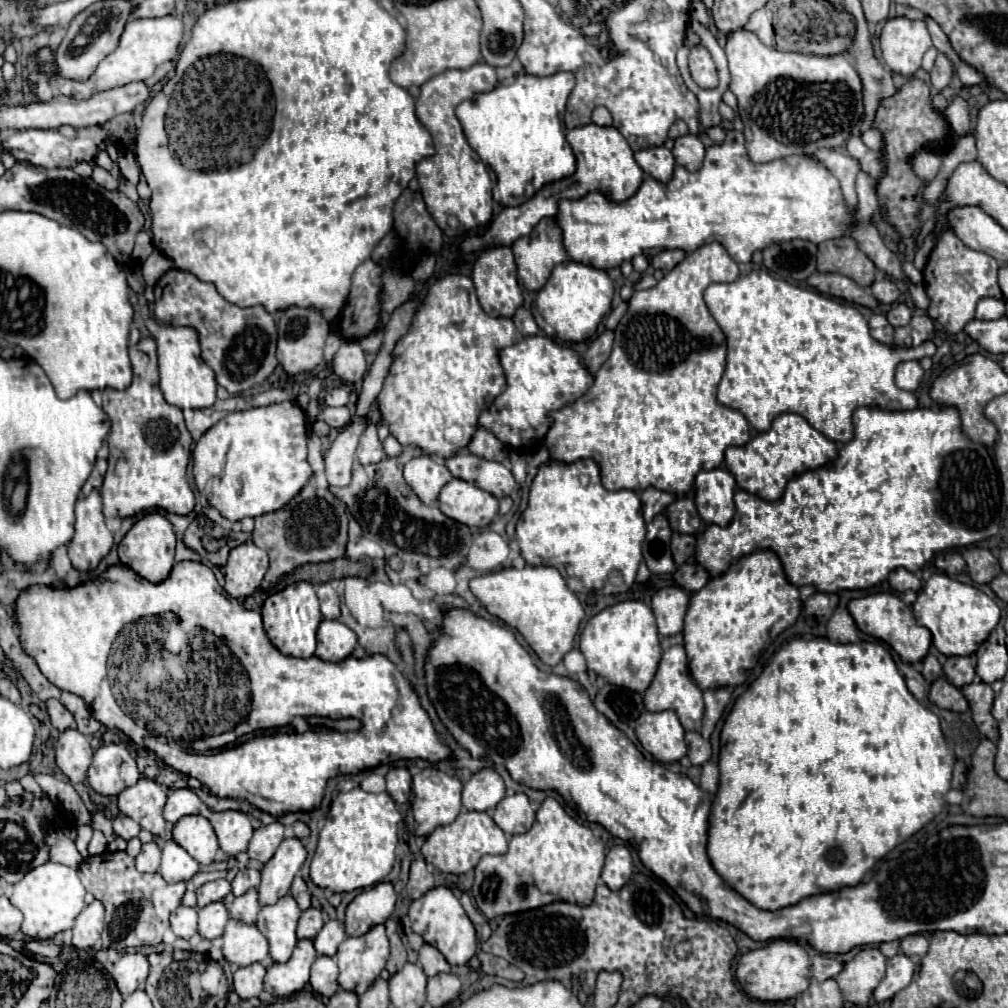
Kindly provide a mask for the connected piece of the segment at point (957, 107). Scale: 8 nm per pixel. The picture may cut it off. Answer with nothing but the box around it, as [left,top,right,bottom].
[944,96,972,138]

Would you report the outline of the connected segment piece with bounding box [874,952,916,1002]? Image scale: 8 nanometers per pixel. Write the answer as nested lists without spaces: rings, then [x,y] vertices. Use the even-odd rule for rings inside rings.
[[[898,952],[894,958],[888,958],[886,966],[888,966],[886,976],[874,990],[876,1002],[884,1002],[892,998],[896,992],[900,992],[902,988],[906,988],[912,982],[912,976],[916,970],[916,964],[902,952]]]

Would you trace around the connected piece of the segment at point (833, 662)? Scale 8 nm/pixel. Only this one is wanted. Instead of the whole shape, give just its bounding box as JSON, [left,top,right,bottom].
[708,638,956,910]

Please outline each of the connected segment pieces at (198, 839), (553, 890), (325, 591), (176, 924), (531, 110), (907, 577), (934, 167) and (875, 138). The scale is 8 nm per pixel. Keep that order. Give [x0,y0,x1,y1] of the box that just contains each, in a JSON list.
[[172,816,218,864],[472,798,604,918],[316,582,340,618],[170,906,198,940],[456,72,576,206],[888,568,920,592],[912,152,940,180],[862,130,882,150]]

